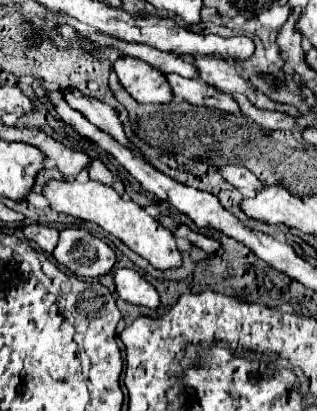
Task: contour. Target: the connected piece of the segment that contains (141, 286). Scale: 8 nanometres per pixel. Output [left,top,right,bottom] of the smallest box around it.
[114,268,160,308]

